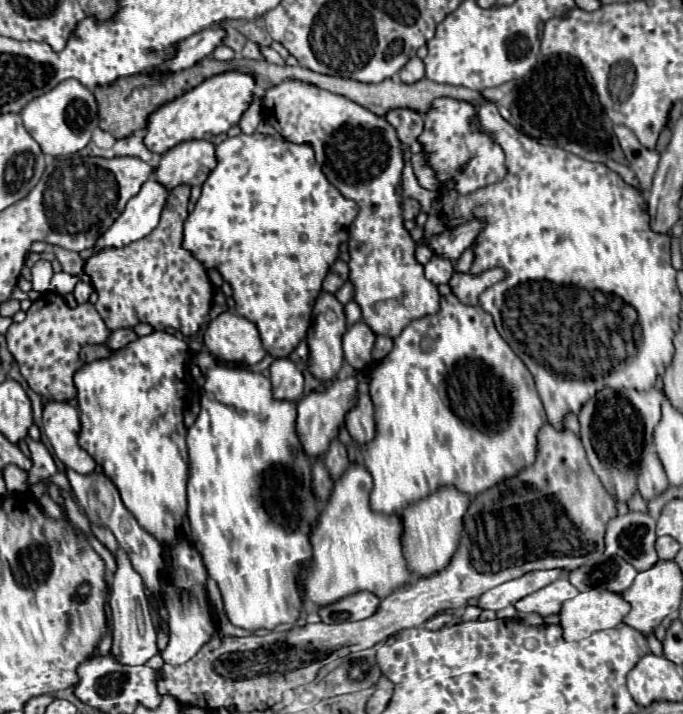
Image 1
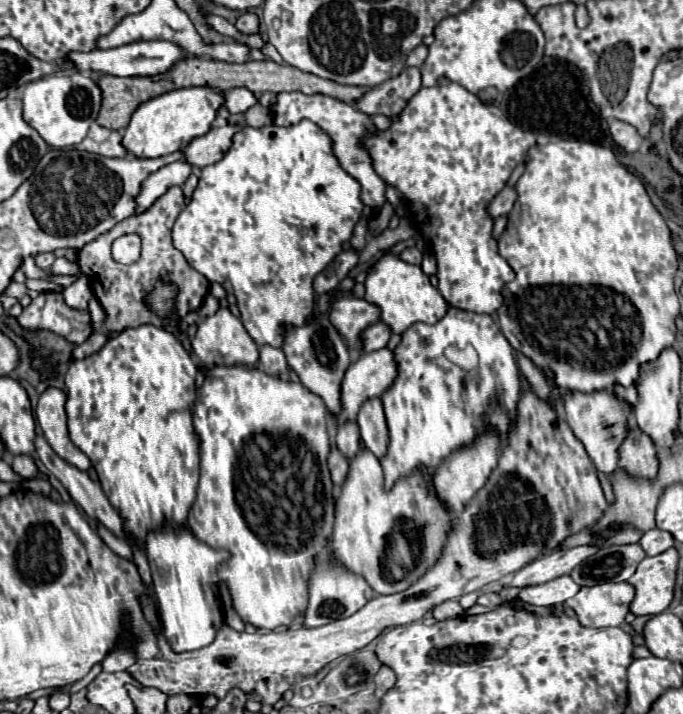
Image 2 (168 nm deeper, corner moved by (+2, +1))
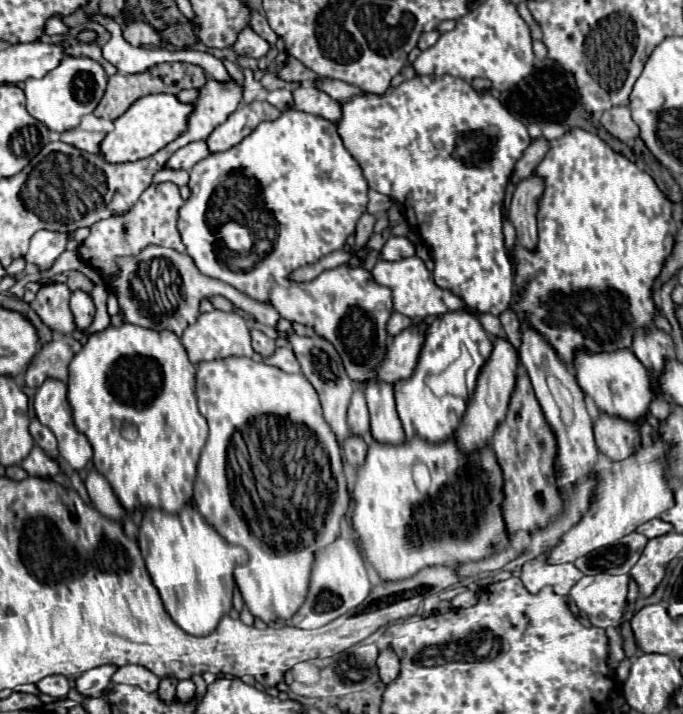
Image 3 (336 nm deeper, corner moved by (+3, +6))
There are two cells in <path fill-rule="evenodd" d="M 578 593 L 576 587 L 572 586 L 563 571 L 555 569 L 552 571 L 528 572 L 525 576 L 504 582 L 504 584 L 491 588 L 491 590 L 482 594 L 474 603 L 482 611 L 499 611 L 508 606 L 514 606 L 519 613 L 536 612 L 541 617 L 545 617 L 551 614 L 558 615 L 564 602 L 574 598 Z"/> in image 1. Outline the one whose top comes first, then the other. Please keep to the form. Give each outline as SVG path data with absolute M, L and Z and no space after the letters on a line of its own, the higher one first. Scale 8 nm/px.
M557 569L528 572L525 576L504 582L504 584L500 584L496 588L491 588L474 603L482 611L503 610L503 608L513 606L513 604L516 604L518 600L528 596L528 594L548 586L548 584L551 584L553 580L557 580L563 574L563 571Z
M561 575L557 580L553 580L548 586L528 594L513 604L519 613L536 612L540 616L550 616L551 614L559 614L566 600L574 598L578 595L578 590L572 586L566 575Z

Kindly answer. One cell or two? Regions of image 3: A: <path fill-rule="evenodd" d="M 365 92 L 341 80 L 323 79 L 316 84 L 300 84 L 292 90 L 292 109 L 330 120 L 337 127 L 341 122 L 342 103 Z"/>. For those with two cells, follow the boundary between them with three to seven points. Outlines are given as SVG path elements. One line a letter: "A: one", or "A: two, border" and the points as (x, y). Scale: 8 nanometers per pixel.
A: two, border (315, 84), (328, 94), (341, 103)

